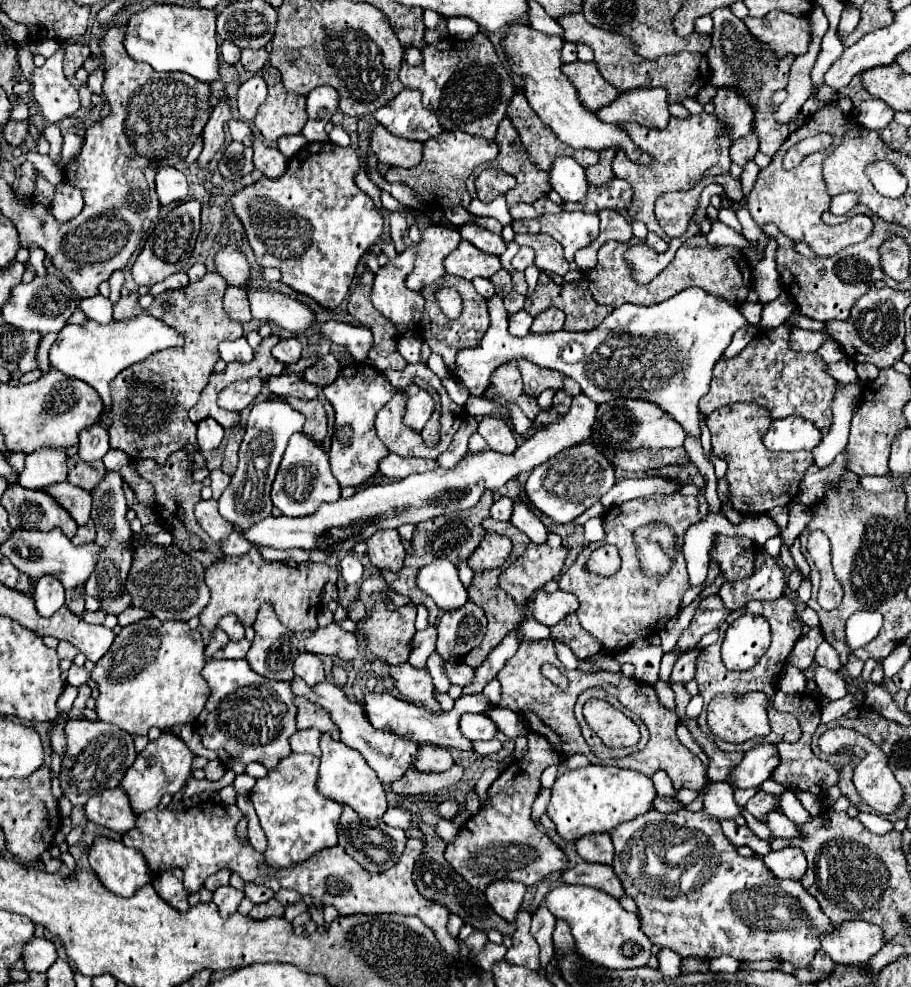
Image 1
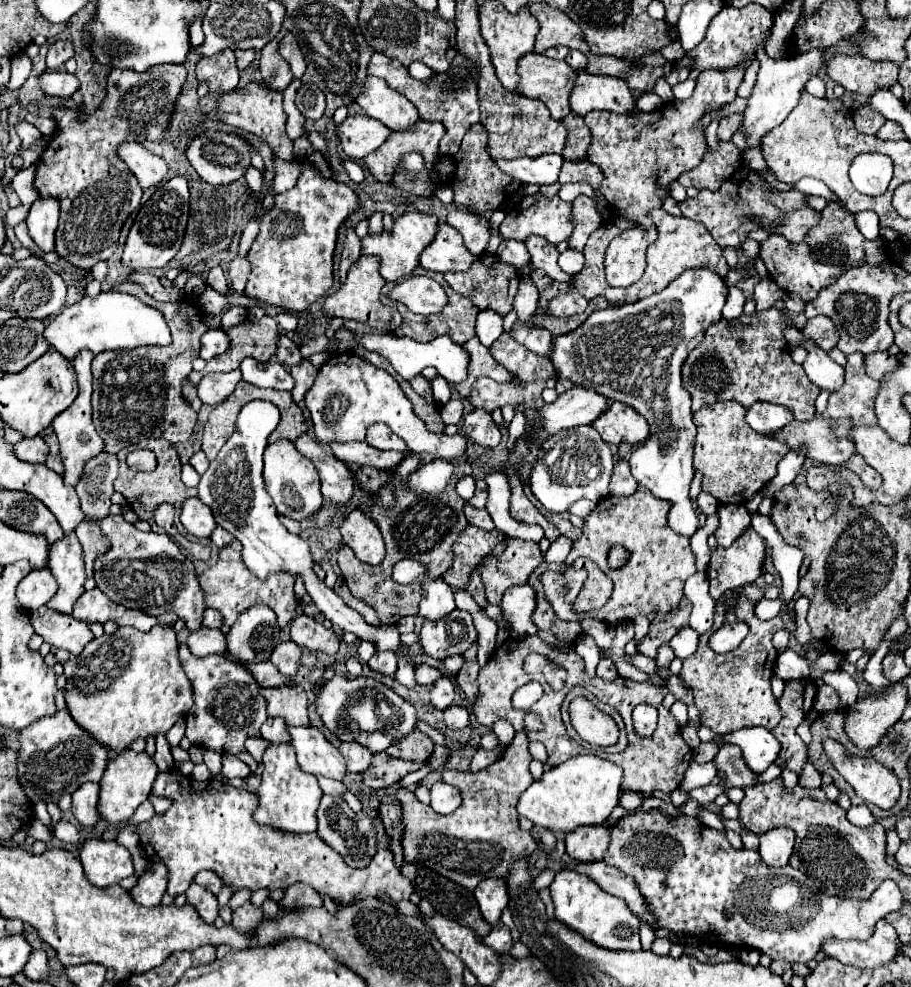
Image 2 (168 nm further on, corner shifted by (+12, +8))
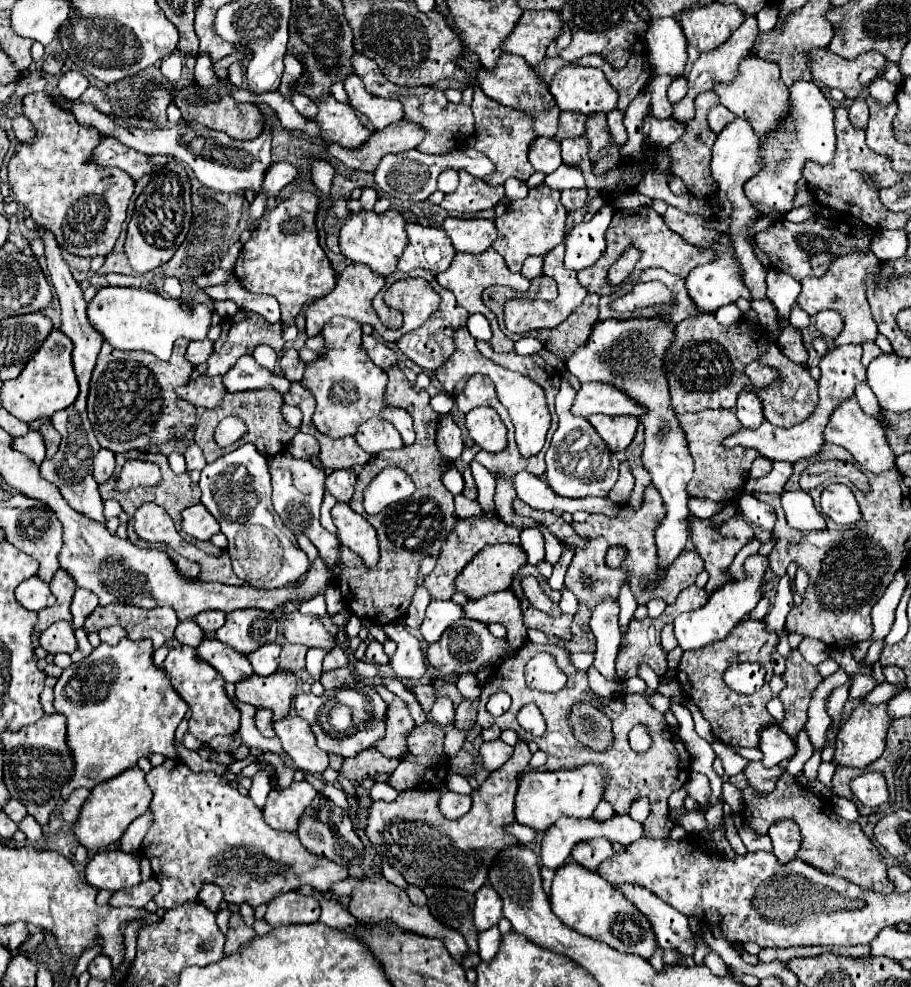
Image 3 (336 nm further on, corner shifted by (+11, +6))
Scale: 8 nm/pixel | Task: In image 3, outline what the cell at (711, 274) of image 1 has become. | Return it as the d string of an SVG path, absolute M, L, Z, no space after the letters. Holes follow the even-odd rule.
M637 207L637 209L631 209L631 211L621 211L621 209L617 209L617 211L613 213L613 219L611 219L609 227L607 227L607 237L605 237L605 241L607 241L607 251L605 251L605 255L603 255L597 263L593 263L591 267L581 269L581 271L577 273L579 283L585 285L585 289L587 289L589 293L597 293L597 295L609 295L609 293L615 291L615 287L609 285L609 281L607 281L609 267L611 267L611 265L617 261L617 257L621 257L631 245L641 251L641 259L639 259L639 263L636 264L631 273L631 277L637 277L637 275L639 275L643 269L647 269L647 267L663 267L663 269L667 269L669 273L679 275L681 279L687 279L687 275L689 275L691 269L699 267L699 265L705 265L705 263L709 263L709 261L715 259L715 253L713 253L711 249L701 251L701 249L697 249L697 247L689 247L679 235L673 235L673 231L669 231L669 227L665 227L665 221L661 219L661 215L655 213L651 207Z

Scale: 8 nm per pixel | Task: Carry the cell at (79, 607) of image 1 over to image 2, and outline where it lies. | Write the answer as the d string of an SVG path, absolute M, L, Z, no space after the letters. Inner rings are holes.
M70 533L50 545L50 571L58 581L56 595L48 601L48 607L60 613L72 613L72 605L84 593L84 561L82 547L76 533Z

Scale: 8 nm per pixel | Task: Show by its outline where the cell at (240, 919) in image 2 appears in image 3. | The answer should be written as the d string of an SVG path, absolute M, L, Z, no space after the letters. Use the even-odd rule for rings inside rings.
M233 913L229 919L229 931L227 931L227 941L225 941L225 955L235 953L241 945L249 943L255 937L255 931L251 927L245 927L243 919L239 913Z

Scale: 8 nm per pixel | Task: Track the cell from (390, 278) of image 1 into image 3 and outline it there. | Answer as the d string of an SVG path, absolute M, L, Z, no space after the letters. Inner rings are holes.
M355 263L349 265L341 275L339 275L339 279L337 279L335 289L333 289L329 295L325 295L325 297L321 297L321 299L315 299L315 301L307 307L307 311L305 311L305 319L307 319L305 333L307 333L307 337L315 337L315 335L321 331L323 323L327 323L327 321L329 321L331 317L335 317L335 315L341 315L341 317L349 317L349 319L353 319L353 321L357 321L357 323L369 323L369 325L377 331L377 335L381 335L381 339L385 339L387 343L399 341L401 333L387 329L387 327L379 321L377 313L375 313L373 307L371 307L371 299L373 299L373 297L379 293L379 289L383 289L383 285L385 285L383 277L377 275L377 273L375 273L373 269L369 269L369 267L365 267L365 265L355 265Z

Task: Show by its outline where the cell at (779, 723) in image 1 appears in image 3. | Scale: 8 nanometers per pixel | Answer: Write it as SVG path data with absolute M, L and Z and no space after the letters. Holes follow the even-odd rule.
M747 619L747 621L741 621L725 639L717 643L709 643L707 647L683 653L681 663L677 667L677 681L681 689L703 711L705 719L711 723L713 735L725 745L737 745L737 747L757 747L759 745L759 731L765 723L771 721L771 715L767 713L765 705L771 699L771 689L769 689L769 681L773 675L771 655L777 643L779 643L777 637L765 631L763 621ZM743 661L755 661L767 669L765 685L761 687L761 691L753 695L733 695L733 691L723 681L725 669L733 663L743 663Z

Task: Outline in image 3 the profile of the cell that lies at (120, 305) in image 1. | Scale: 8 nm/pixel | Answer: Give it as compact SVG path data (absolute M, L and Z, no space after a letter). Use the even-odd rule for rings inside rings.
M185 339L177 341L167 363L143 351L117 351L107 341L103 343L87 399L89 421L101 447L113 453L125 453L129 449L141 451L187 433L195 423L195 407L175 395L175 387L185 385L193 371L193 365L185 359L187 343Z

